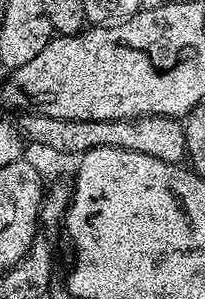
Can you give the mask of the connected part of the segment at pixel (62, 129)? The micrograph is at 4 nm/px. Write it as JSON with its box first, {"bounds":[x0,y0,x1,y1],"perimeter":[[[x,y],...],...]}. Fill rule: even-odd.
{"bounds":[18,113,186,163],"perimeter":[[[24,113],[19,116],[18,126],[20,134],[29,144],[37,143],[60,155],[83,156],[95,147],[146,153],[167,163],[180,163],[186,155],[183,126],[176,119],[168,119],[165,115],[143,115],[140,119],[118,121],[74,121],[66,117],[46,117],[42,113]]]}

